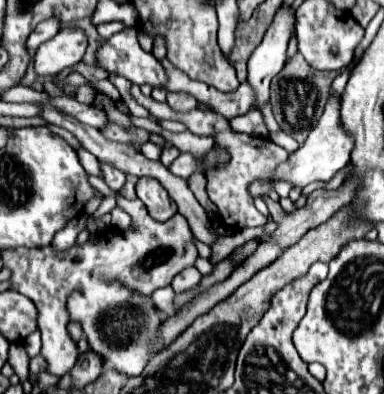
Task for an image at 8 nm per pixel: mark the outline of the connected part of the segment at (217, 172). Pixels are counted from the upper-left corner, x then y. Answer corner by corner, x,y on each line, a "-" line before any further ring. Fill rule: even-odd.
132,86
132,96
144,106
148,108
150,116
154,116
156,120
178,120
182,122
190,132
199,136
213,136
214,148
224,148
228,154
230,154
230,160
228,164
216,164
216,168
208,168
206,172
206,192
208,192
208,198
216,204
218,208
218,214
222,218
222,222
228,226
228,228
234,228
234,230
242,230
242,228
256,228
256,226
264,226
266,224
266,216
262,216
256,206
254,206
254,200
248,192
250,184
256,182
256,180
270,180
272,178
272,172
276,172
278,164
282,164
286,158
288,158
288,152
280,146
276,146
272,140
268,138
260,138
260,136
250,136
250,134
240,134
240,132
234,132
230,128
230,122
224,120
224,118
211,111
202,111
194,109
190,112
176,112
172,110
166,102
156,102
154,98
146,98
138,86

